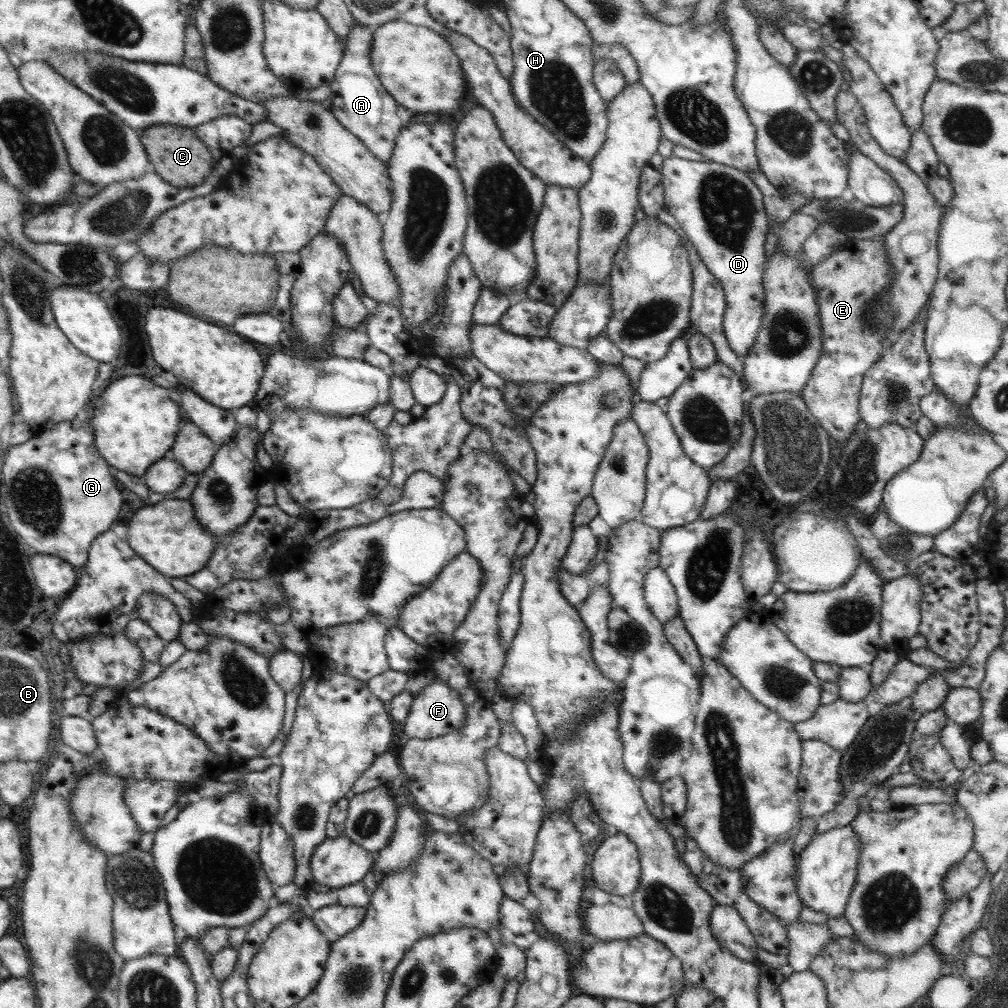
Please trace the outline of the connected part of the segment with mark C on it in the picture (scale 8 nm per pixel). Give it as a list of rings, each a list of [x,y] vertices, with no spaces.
[[[154,125],[143,129],[139,137],[158,176],[162,176],[172,186],[196,186],[211,174],[214,167],[217,167],[217,160],[191,128],[180,125]]]

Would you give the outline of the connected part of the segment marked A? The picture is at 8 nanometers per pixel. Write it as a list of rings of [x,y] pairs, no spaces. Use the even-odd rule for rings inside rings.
[[[355,21],[350,34],[347,36],[345,51],[335,72],[335,80],[330,89],[335,93],[329,102],[333,116],[352,134],[357,136],[379,161],[387,164],[391,159],[396,137],[404,125],[402,110],[397,102],[388,94],[376,76],[370,62],[370,49],[373,27]]]

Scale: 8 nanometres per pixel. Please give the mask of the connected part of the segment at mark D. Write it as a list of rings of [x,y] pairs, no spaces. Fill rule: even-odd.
[[[671,155],[663,160],[664,208],[675,216],[682,232],[714,274],[725,294],[724,334],[728,346],[742,358],[756,342],[765,311],[765,240],[770,232],[761,190],[747,173],[705,160],[684,160]]]

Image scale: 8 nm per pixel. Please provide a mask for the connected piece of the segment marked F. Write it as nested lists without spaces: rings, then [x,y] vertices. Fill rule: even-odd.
[[[441,679],[435,680],[414,695],[408,716],[403,722],[403,732],[406,738],[429,739],[458,730],[466,722],[466,706],[460,699],[458,690],[448,687]]]

